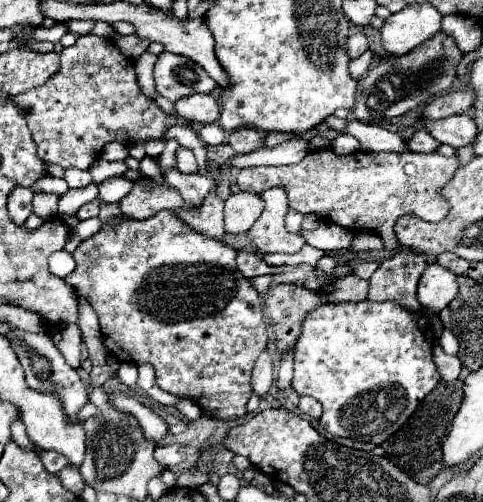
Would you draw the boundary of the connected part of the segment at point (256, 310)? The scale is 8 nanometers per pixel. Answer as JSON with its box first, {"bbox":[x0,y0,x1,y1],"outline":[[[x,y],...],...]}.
{"bbox":[65,211,267,421],"outline":[[[161,211],[149,219],[143,219],[143,221],[125,221],[117,227],[101,229],[93,237],[85,239],[73,251],[73,259],[75,259],[77,267],[71,275],[65,277],[65,283],[75,289],[77,297],[91,303],[93,311],[99,317],[103,343],[105,343],[111,357],[115,357],[117,361],[123,361],[123,363],[133,363],[133,365],[141,365],[141,363],[153,365],[155,381],[163,391],[195,401],[207,415],[219,417],[221,421],[233,421],[233,419],[247,415],[247,401],[251,397],[251,387],[249,387],[251,371],[255,367],[257,357],[267,347],[267,333],[265,333],[267,325],[263,319],[263,307],[261,307],[259,293],[249,285],[249,279],[245,279],[245,277],[235,279],[235,249],[231,249],[229,245],[225,245],[221,241],[215,241],[211,237],[205,237],[205,235],[193,231],[183,221],[179,221],[171,211]]]}

